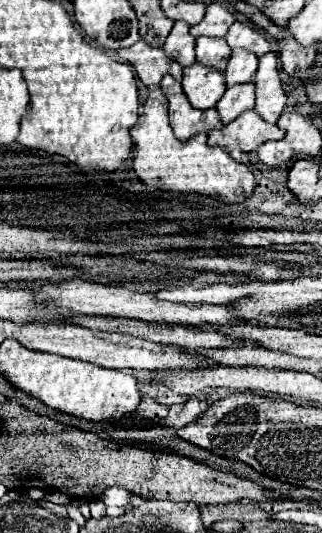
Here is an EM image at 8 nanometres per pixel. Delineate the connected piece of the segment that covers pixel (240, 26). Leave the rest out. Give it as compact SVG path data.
M235 21L229 27L229 33L225 35L225 39L231 49L237 49L237 47L249 49L257 57L271 51L271 43L267 41L267 37L261 35L249 21Z

